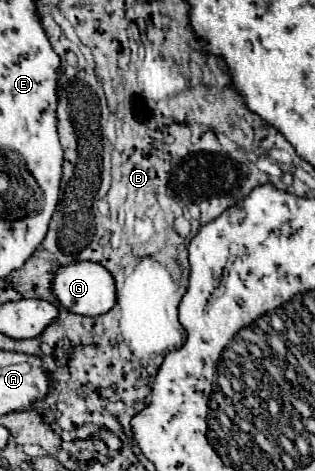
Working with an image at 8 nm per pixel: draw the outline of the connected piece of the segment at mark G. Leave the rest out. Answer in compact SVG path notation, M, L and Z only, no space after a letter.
M76 261L70 265L60 265L50 281L50 289L62 307L78 315L96 317L108 313L116 303L116 289L114 289L112 275L102 265L92 261Z

